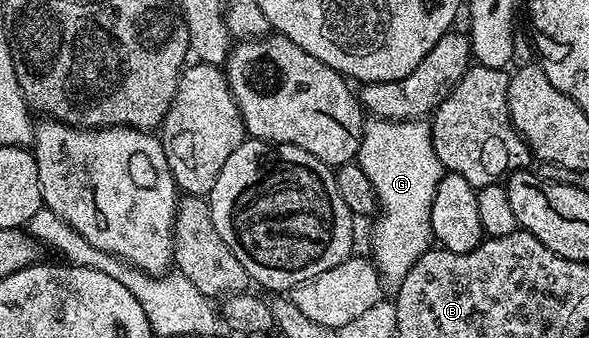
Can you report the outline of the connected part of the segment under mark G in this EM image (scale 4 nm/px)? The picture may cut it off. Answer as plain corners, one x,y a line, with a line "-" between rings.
373,118
366,123
361,145
357,151
356,163
361,165
363,174
371,182
377,195
379,215
377,225
373,228
373,253
371,259
381,274
382,281
397,286
406,274
415,266
418,258
428,252
434,243
431,224
431,202
435,202
435,190
439,186
443,169
435,154
433,129
424,119
387,120

